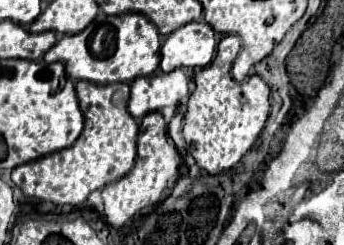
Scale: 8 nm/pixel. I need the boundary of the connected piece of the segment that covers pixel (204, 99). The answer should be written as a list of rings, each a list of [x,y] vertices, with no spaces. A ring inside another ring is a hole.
[[[222,35],[210,67],[202,67],[196,73],[196,87],[188,99],[184,139],[190,155],[210,175],[234,167],[244,157],[244,153],[254,145],[256,137],[264,129],[266,117],[270,113],[270,87],[262,81],[262,77],[250,75],[244,81],[236,81],[230,75],[230,67],[238,51],[240,39],[236,35]]]

